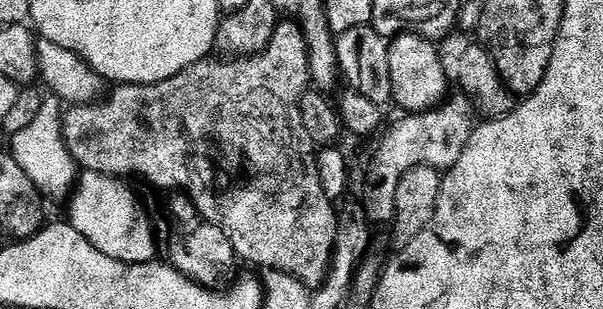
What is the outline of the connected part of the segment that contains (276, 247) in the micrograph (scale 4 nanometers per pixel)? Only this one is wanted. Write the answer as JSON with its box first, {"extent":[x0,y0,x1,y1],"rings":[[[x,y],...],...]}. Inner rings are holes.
{"extent":[65,20,339,292],"rings":[[[289,20],[280,21],[279,27],[273,32],[273,40],[263,49],[263,53],[246,60],[219,60],[223,62],[211,62],[204,60],[185,68],[177,76],[173,76],[164,82],[154,82],[148,86],[120,85],[112,102],[104,101],[94,107],[95,122],[86,122],[79,118],[76,122],[68,121],[65,126],[65,137],[71,151],[71,157],[76,163],[87,168],[94,168],[98,174],[110,174],[112,176],[127,176],[123,174],[139,173],[147,178],[151,186],[160,186],[161,189],[171,192],[184,190],[192,200],[199,213],[200,219],[208,226],[221,228],[225,236],[229,236],[229,244],[233,244],[236,255],[255,266],[264,266],[267,270],[275,270],[280,275],[286,276],[307,287],[308,291],[314,292],[323,285],[327,279],[327,273],[331,271],[331,257],[335,251],[337,240],[337,228],[339,218],[333,207],[332,199],[325,196],[325,188],[321,188],[321,176],[317,172],[315,156],[317,147],[312,142],[309,132],[305,132],[305,124],[301,124],[301,96],[307,93],[312,85],[311,70],[307,60],[307,45],[303,40],[303,34],[298,26]],[[267,226],[279,226],[279,238]]]}

